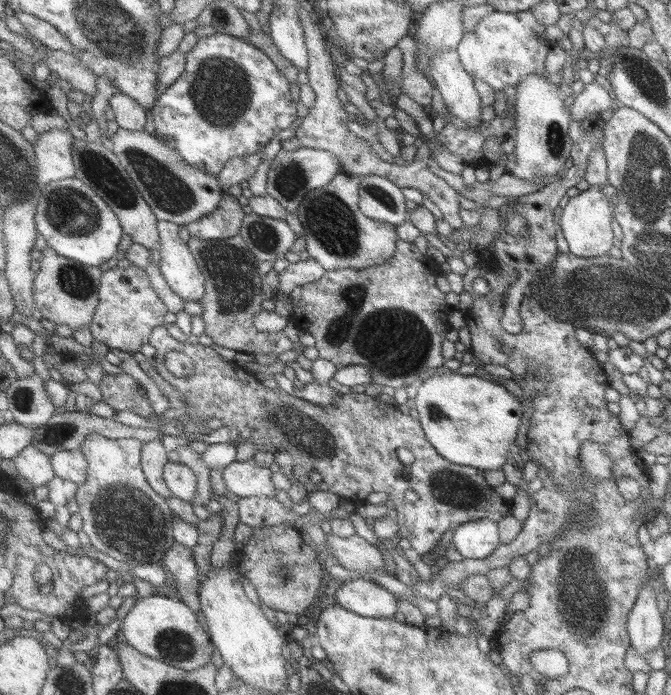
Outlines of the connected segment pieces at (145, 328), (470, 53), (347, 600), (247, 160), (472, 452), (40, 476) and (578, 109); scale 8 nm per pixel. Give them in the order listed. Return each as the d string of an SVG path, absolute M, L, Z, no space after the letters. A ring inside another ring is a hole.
M132 265L127 268L116 267L103 274L100 287L101 301L91 324L96 340L107 344L113 350L123 350L131 354L140 352L151 342L156 328L166 323L169 306L160 298L154 288L147 269Z
M491 11L486 14L473 28L472 32L465 32L458 43L457 51L463 68L472 78L482 81L489 90L504 90L506 86L518 87L526 77L546 73L545 61L549 53L549 42L546 40L545 26L540 24L530 11L499 12Z
M364 576L347 582L336 595L340 605L362 616L394 618L401 611L399 596Z
M263 152L233 158L217 176L220 186L227 193L232 186L247 182L247 180L250 180L258 172L259 166L263 162L262 158L264 158Z
M459 372L438 373L432 375L418 387L415 398L417 409L415 413L421 420L424 433L436 452L452 464L468 466L480 471L501 471L507 461L512 460L516 437L520 426L520 416L523 414L522 404L504 385L497 381L488 381L477 375L463 375Z
M36 445L28 446L13 461L19 477L26 479L34 488L47 486L58 477L53 466L53 456L44 453Z
M593 81L591 84L586 84L582 92L575 95L575 100L570 105L571 118L582 122L596 114L607 116L613 107L614 100L602 85Z

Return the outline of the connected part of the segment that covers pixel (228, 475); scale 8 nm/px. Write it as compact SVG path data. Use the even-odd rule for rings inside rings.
M254 459L235 461L224 473L227 489L240 499L260 496L276 498L272 470L260 466Z

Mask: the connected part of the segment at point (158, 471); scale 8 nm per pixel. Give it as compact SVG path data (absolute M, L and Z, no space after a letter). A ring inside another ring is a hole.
M157 439L147 444L144 455L143 468L150 486L169 501L173 495L164 478L164 470L170 464L168 448Z

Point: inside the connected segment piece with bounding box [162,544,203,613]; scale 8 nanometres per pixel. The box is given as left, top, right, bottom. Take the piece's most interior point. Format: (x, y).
(181, 563)

